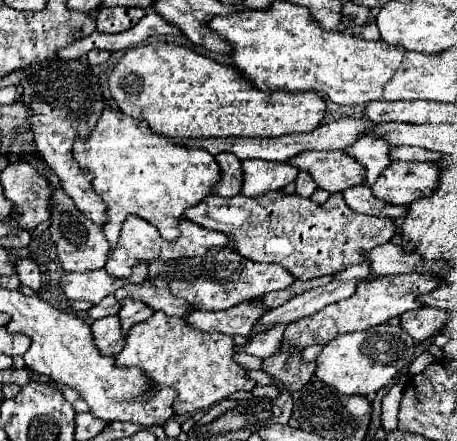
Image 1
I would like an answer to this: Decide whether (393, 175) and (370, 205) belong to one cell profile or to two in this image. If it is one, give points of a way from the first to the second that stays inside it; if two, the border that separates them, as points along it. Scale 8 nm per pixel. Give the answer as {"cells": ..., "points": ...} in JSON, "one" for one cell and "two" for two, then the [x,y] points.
{"cells":"two","points":[[371,187],[371,191],[373,192],[373,195],[376,198],[379,198],[380,200],[387,202],[388,204],[395,204],[405,207]]}

